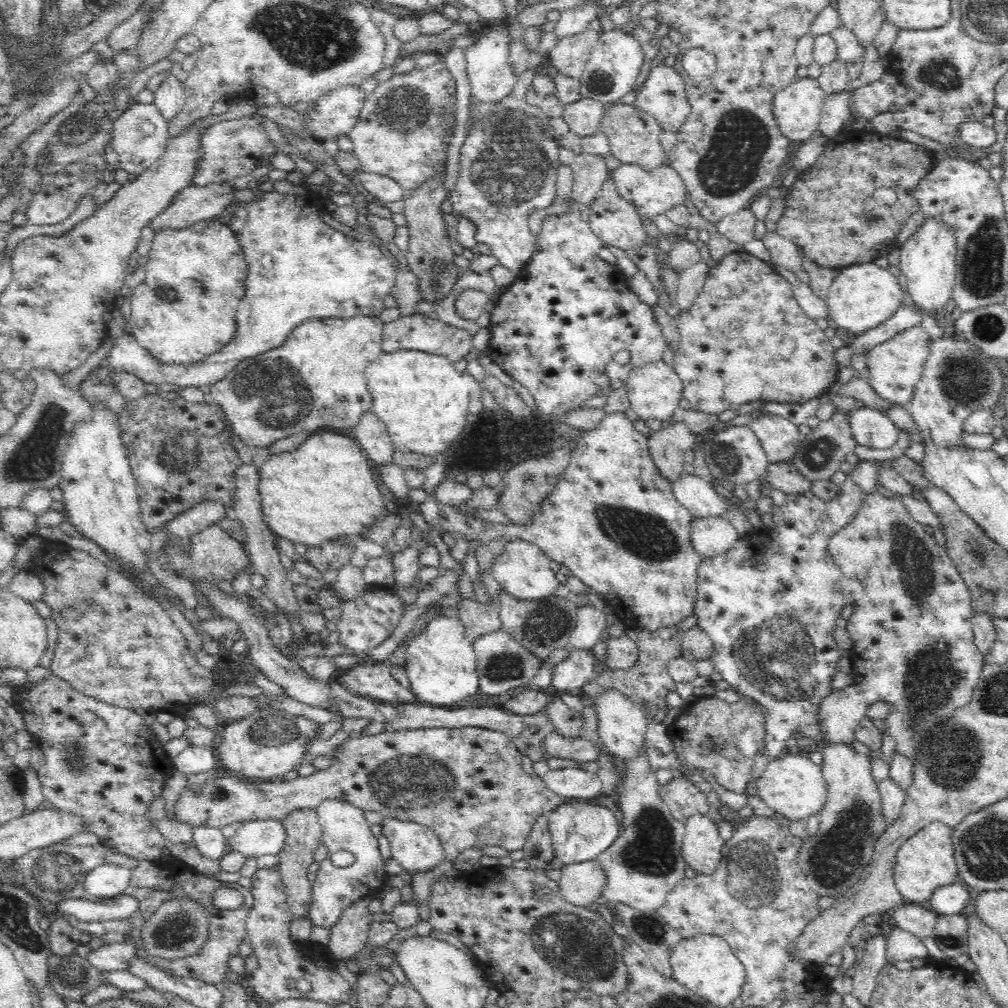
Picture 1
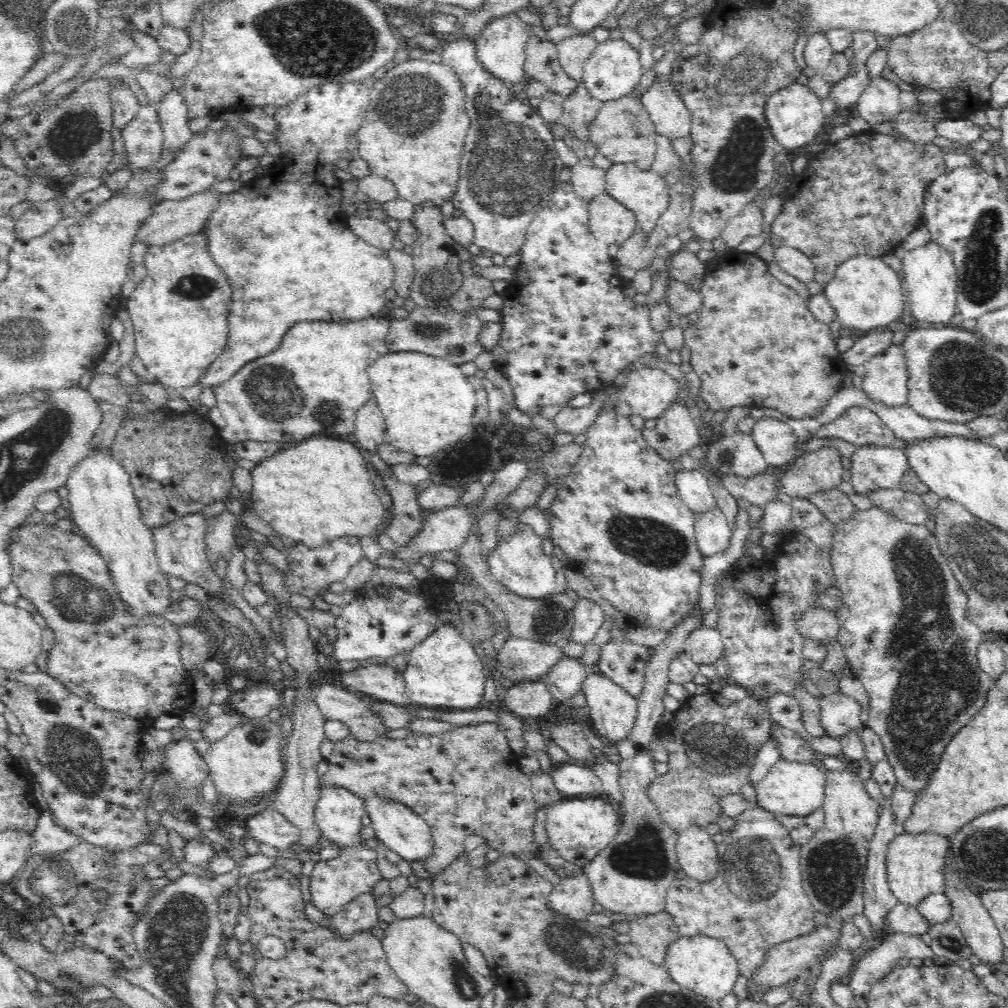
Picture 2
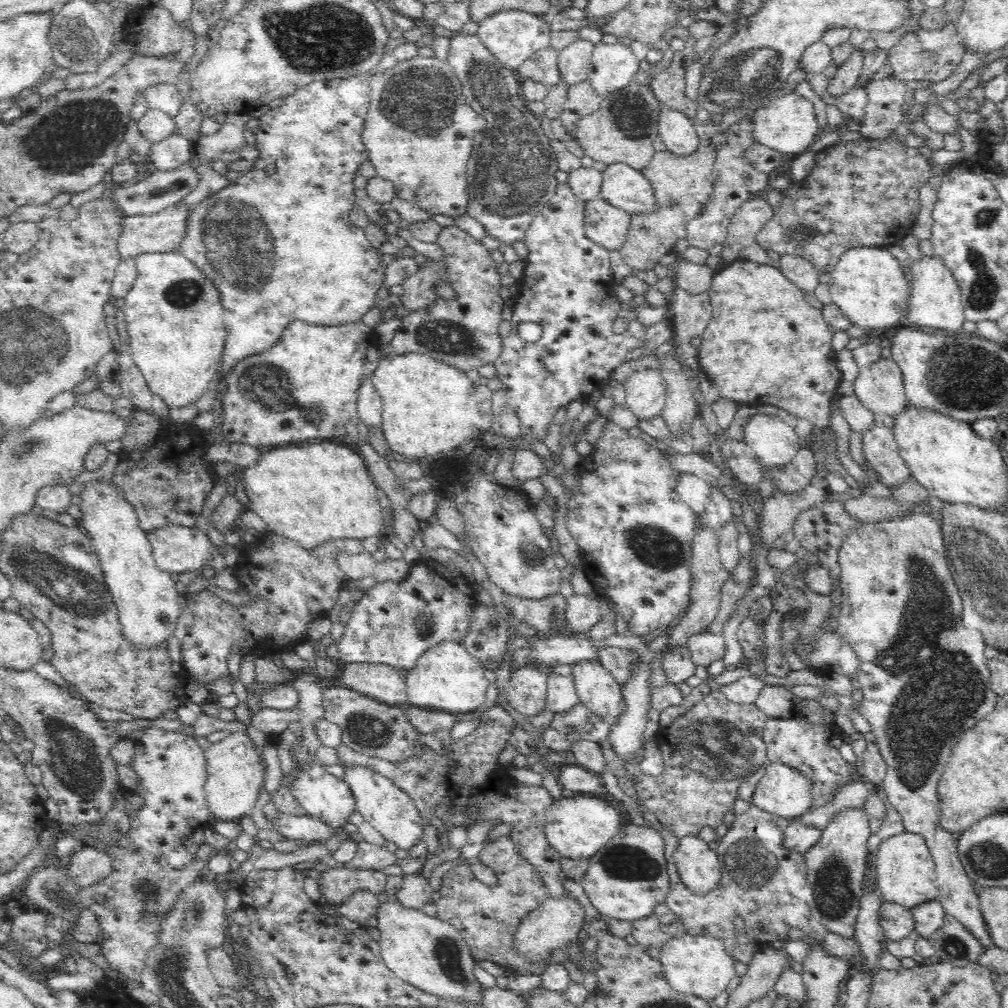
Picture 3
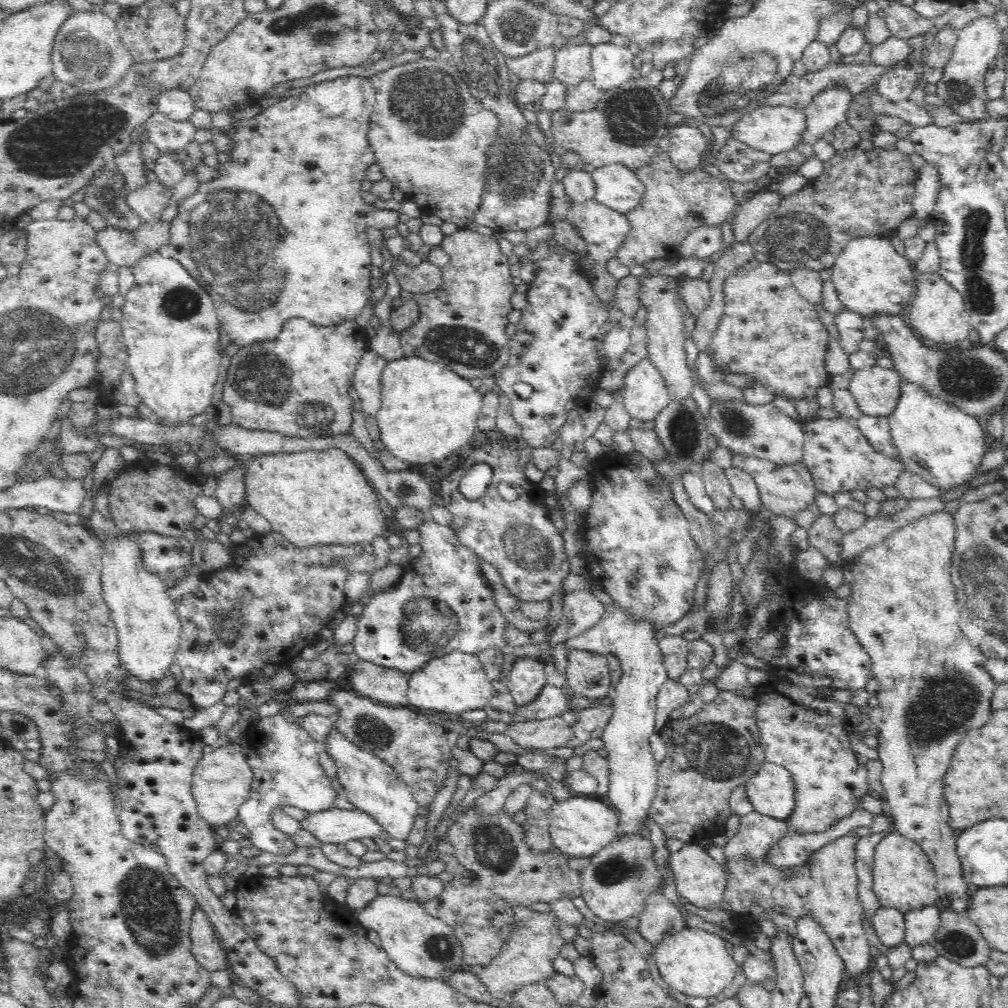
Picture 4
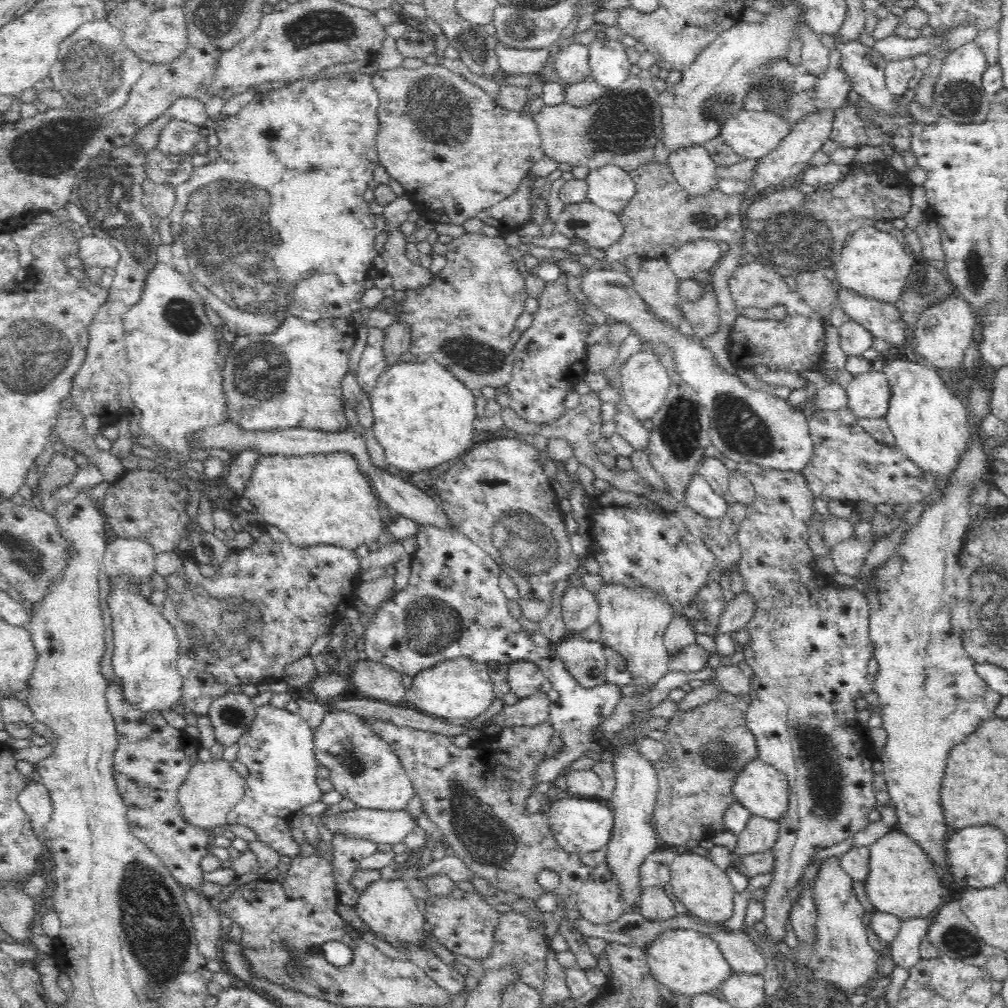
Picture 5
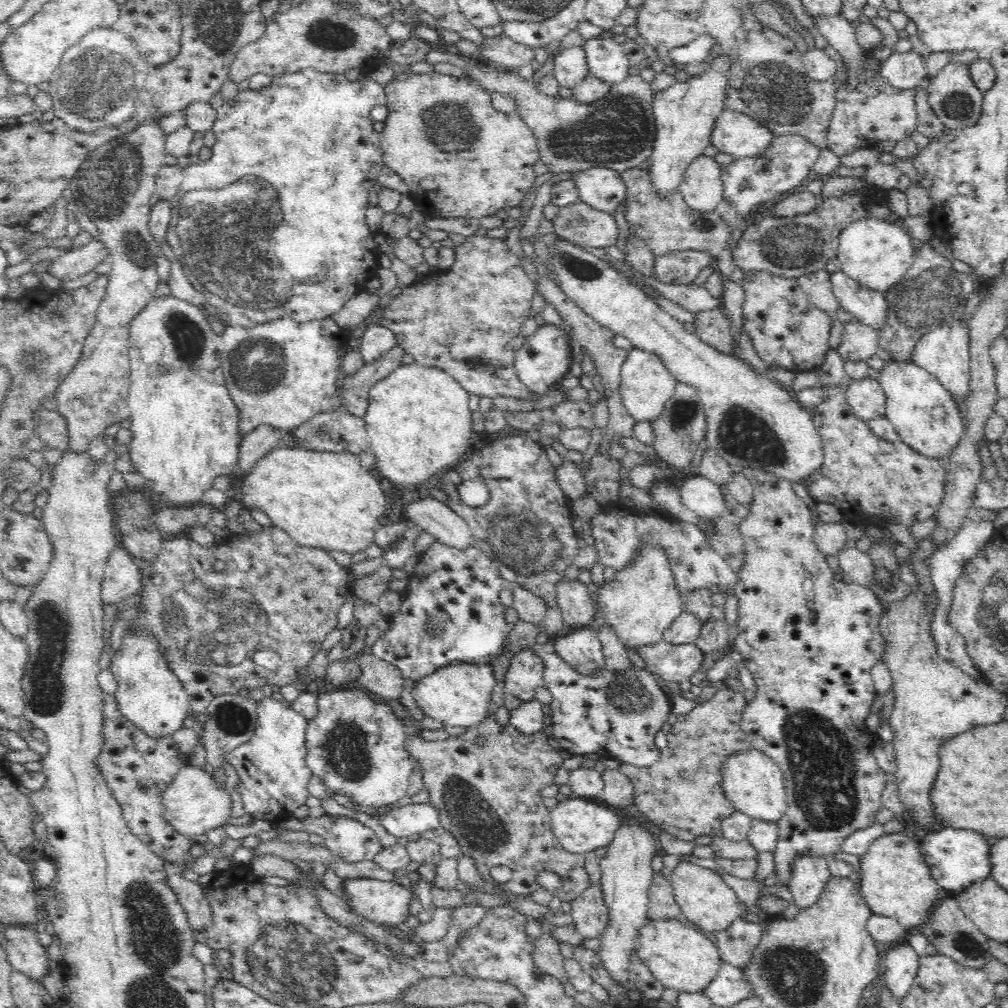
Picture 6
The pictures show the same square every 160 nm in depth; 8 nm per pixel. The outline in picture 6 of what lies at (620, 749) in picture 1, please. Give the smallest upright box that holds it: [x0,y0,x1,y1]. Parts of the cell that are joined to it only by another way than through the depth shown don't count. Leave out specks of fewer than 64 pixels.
[553,626,605,676]

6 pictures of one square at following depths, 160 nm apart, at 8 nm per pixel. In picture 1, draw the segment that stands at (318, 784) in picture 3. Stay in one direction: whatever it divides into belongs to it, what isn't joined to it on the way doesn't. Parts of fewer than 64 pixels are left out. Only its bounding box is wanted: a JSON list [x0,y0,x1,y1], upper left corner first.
[309,799,390,930]

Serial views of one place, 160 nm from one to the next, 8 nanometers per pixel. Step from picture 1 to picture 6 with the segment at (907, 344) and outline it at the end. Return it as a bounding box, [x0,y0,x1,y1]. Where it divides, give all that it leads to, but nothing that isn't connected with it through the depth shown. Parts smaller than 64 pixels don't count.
[845,377,887,422]

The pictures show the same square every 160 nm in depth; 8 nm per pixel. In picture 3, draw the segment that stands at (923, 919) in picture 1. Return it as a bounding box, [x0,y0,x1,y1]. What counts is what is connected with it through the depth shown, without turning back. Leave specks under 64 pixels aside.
[878,901,916,940]

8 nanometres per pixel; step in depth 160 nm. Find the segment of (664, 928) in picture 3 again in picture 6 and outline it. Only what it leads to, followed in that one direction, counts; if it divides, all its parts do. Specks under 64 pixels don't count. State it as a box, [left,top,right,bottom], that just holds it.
[647,874,681,920]

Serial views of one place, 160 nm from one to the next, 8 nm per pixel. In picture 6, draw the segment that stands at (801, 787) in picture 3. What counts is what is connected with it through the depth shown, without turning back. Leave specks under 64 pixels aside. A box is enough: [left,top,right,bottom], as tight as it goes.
[722,749,787,823]

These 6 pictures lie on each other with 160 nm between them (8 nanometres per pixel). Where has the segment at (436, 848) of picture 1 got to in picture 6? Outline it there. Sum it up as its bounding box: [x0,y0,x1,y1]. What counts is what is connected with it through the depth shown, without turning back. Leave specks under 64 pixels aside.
[305,685,414,809]

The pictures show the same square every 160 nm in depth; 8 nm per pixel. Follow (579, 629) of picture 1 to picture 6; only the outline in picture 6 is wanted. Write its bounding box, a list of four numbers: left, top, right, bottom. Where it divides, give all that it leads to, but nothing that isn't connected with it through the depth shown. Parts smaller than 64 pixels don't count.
[554,578,596,628]

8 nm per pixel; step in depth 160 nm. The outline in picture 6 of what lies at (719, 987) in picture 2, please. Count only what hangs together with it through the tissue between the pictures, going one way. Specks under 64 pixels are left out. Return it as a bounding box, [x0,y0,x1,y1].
[638,917,722,992]

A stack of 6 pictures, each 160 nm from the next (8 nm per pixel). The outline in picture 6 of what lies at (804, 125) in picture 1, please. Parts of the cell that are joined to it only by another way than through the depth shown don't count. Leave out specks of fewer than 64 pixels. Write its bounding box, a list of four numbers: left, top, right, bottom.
[711,108,776,159]

